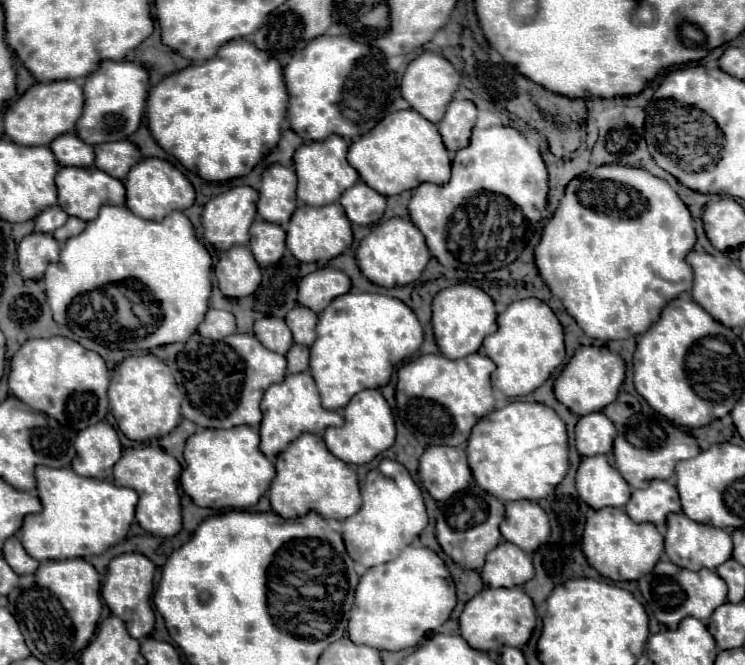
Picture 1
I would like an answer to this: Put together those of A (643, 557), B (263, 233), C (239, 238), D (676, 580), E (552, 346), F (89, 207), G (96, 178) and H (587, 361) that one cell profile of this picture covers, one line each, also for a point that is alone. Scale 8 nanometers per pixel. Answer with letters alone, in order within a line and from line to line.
A
B
C
D
E
F G
H

